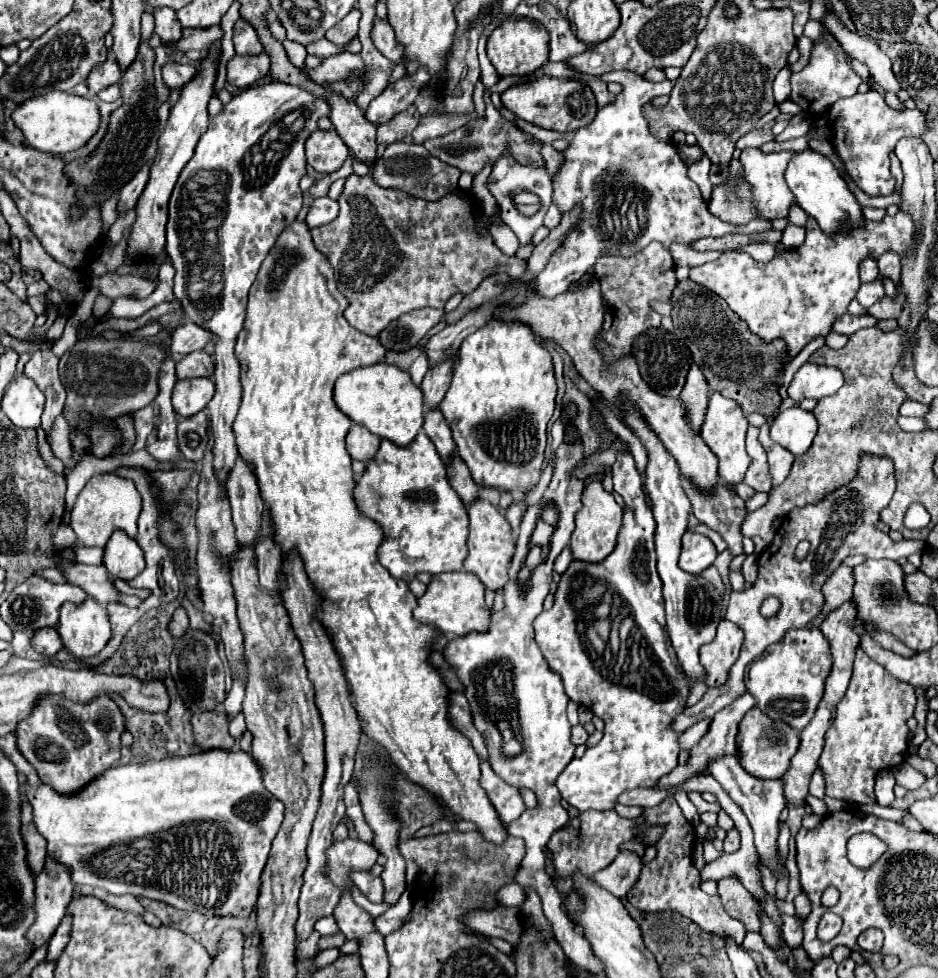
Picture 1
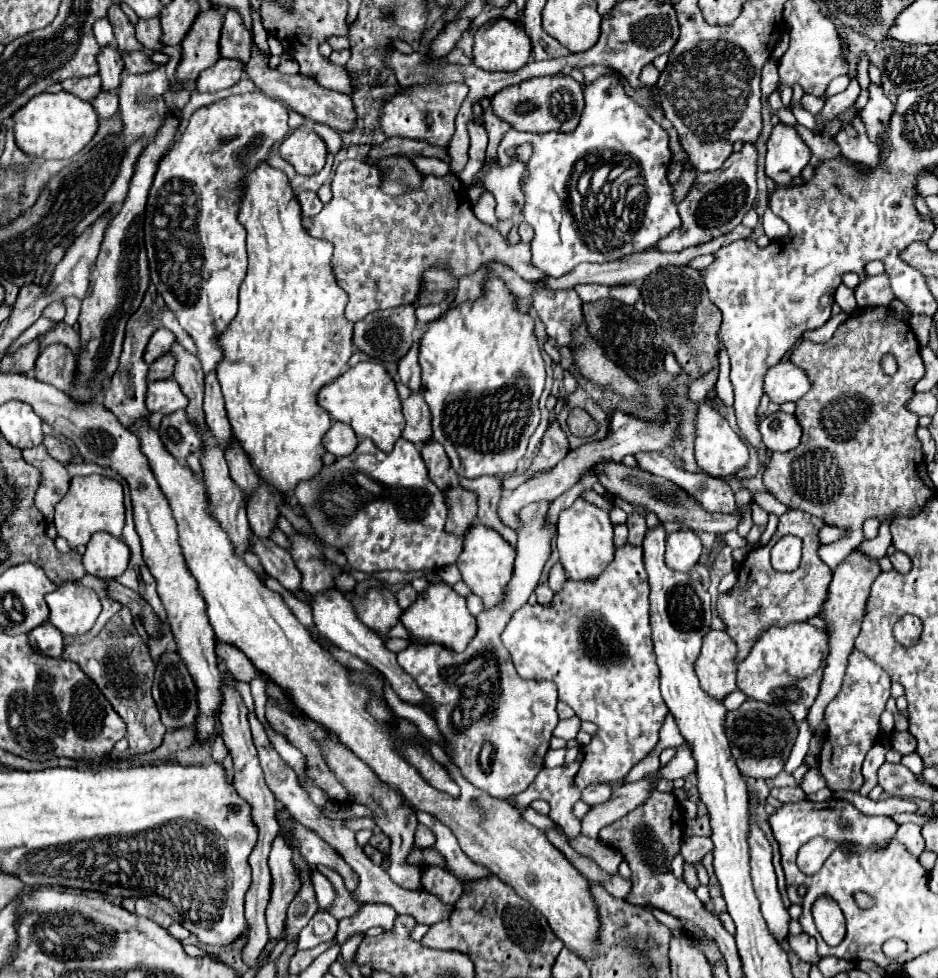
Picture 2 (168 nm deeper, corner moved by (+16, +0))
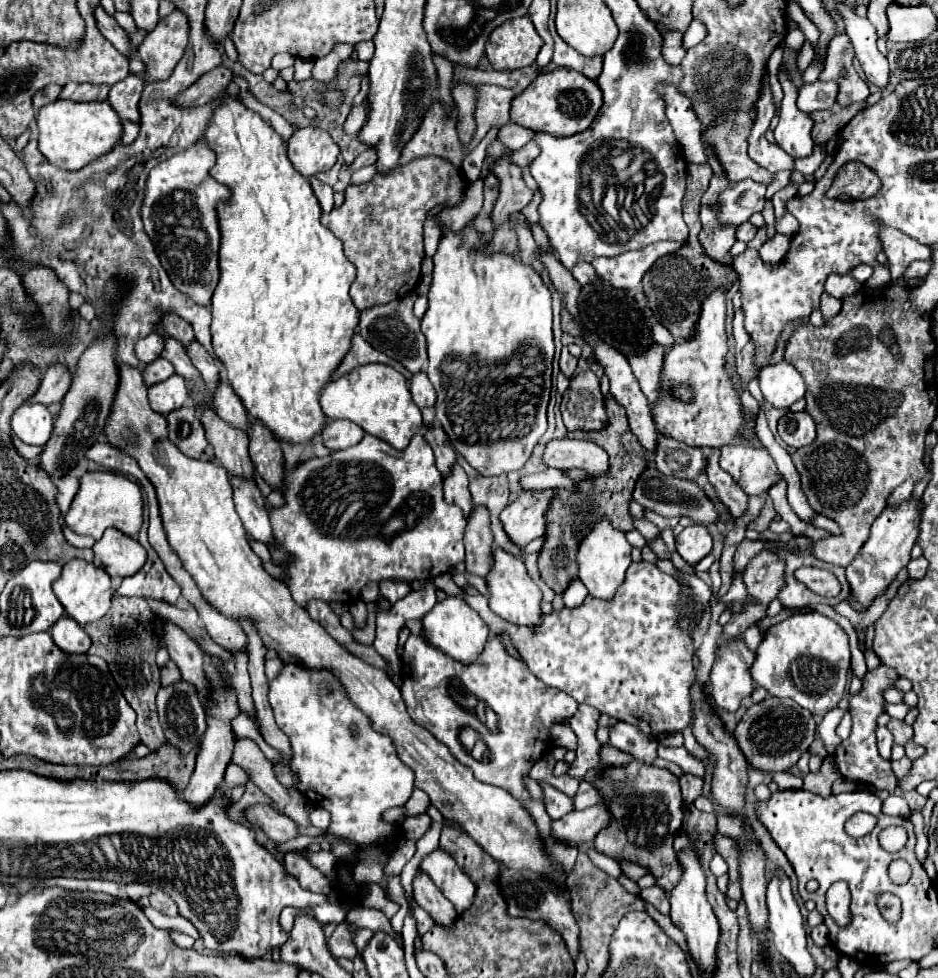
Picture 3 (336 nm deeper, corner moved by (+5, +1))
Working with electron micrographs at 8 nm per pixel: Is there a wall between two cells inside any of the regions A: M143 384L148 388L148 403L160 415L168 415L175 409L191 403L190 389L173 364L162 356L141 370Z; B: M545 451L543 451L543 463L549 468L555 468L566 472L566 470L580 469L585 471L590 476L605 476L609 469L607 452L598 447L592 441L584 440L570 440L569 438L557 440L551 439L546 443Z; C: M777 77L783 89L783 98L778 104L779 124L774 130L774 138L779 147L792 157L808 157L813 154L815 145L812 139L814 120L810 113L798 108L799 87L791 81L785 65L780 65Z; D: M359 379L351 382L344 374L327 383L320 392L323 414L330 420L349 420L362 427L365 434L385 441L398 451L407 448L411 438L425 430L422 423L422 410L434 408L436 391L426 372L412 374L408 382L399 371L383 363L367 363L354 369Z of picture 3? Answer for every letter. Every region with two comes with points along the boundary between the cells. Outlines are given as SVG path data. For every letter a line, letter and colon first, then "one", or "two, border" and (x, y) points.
A: two, border (175, 372), (165, 380), (152, 384), (148, 388)
B: one
C: one
D: two, border (408, 382), (407, 385), (412, 401), (421, 410)

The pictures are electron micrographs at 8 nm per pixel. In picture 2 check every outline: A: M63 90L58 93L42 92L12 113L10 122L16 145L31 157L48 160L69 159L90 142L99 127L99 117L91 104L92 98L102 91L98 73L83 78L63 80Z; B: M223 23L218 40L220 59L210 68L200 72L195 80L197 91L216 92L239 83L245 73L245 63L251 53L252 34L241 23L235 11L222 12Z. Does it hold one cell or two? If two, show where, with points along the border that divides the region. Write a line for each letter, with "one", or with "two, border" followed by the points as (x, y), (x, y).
A: two, border (63, 89), (77, 97), (90, 101)
B: two, border (220, 57), (236, 57), (244, 63)

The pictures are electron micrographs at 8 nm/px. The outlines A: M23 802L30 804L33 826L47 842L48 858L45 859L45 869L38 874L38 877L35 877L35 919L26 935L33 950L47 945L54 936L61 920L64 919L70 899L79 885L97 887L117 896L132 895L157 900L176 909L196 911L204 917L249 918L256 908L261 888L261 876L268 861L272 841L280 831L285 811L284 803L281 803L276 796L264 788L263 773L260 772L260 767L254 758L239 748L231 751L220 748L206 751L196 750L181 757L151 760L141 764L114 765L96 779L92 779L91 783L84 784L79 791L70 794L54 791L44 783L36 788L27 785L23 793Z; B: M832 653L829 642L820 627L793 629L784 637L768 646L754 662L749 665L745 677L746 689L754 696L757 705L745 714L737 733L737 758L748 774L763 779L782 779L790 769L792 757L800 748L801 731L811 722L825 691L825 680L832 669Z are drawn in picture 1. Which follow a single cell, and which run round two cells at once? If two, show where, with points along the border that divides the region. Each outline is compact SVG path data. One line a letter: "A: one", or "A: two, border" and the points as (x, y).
A: two, border (48, 858), (62, 863), (68, 868), (69, 879), (76, 887)
B: two, border (757, 704), (773, 719), (787, 723), (800, 731)

